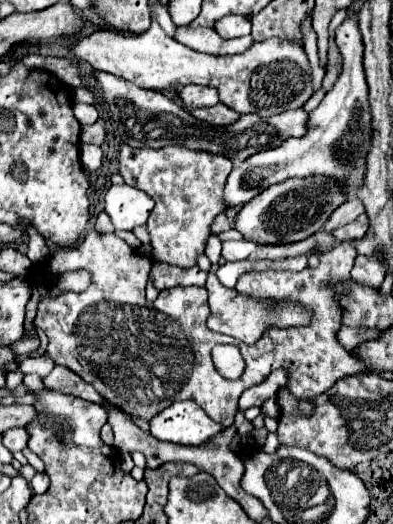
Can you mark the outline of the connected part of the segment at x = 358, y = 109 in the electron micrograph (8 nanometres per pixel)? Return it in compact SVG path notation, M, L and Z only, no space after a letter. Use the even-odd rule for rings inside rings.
M346 19L336 29L336 45L342 53L344 69L338 75L332 91L310 113L308 135L284 141L278 149L266 149L262 153L256 153L254 157L248 157L242 165L234 167L224 189L226 209L242 207L266 187L292 177L330 175L344 185L344 193L348 197L356 193L366 171L366 149L370 147L370 105L366 97L366 77L362 69L364 45L356 19Z

